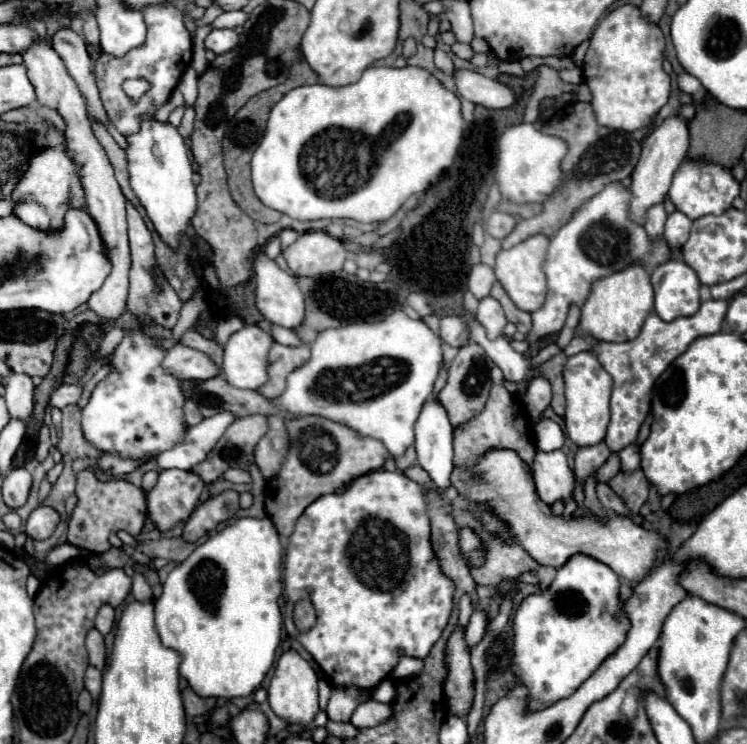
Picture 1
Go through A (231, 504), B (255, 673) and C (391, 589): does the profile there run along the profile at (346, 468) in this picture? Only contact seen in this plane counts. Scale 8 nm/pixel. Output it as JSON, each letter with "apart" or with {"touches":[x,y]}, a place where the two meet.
{"A":"apart","B":{"touches":[274,526]},"C":{"touches":[330,493]}}

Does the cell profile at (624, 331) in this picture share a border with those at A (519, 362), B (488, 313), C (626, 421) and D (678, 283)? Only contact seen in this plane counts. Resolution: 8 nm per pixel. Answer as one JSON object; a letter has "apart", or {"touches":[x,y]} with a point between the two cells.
{"A":"apart","B":"apart","C":{"touches":[628,340]},"D":{"touches":[652,289]}}

